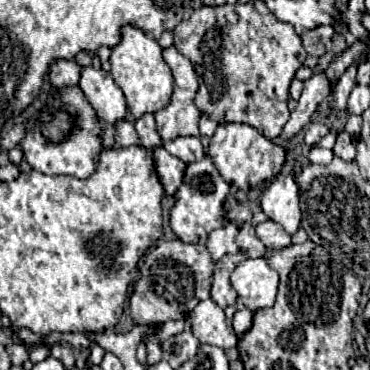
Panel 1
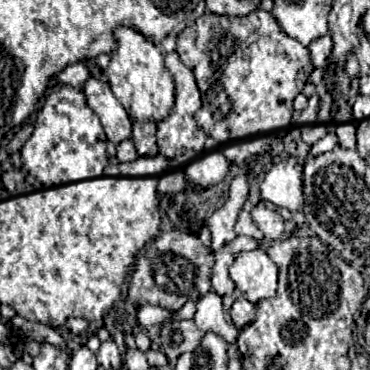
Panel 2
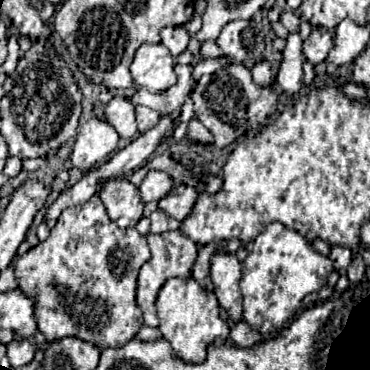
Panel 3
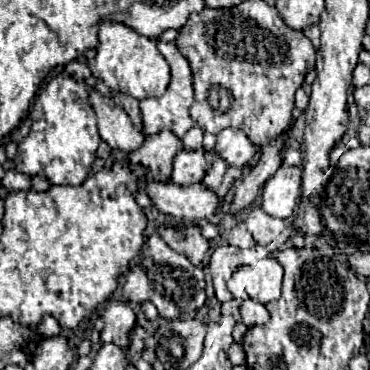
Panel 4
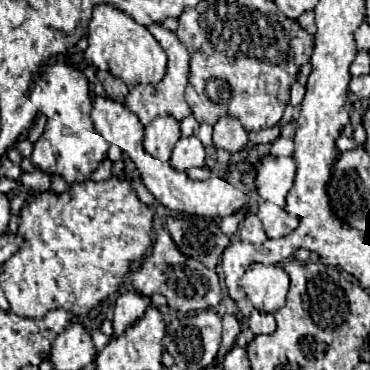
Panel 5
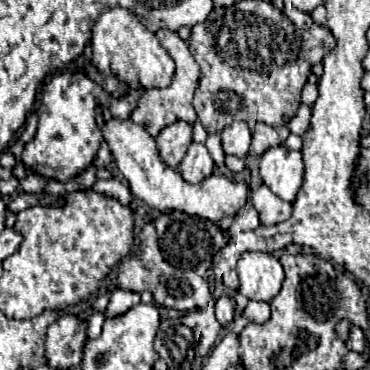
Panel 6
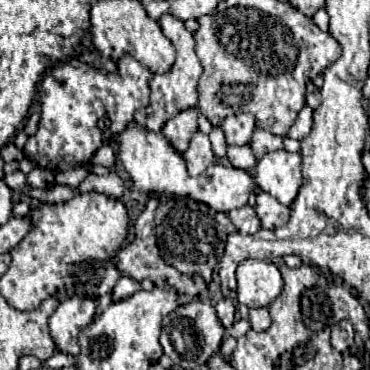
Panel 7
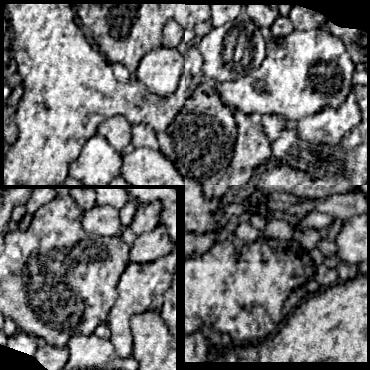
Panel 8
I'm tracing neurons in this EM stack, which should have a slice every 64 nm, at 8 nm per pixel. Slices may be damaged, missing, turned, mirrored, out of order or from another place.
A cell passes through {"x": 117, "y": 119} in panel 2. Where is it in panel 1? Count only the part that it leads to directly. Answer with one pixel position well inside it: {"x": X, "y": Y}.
{"x": 108, "y": 100}

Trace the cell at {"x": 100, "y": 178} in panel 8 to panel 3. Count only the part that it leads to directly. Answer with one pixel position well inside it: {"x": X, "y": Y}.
{"x": 97, "y": 139}

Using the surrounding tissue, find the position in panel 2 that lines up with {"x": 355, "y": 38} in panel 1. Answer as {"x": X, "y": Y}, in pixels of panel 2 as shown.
{"x": 357, "y": 51}

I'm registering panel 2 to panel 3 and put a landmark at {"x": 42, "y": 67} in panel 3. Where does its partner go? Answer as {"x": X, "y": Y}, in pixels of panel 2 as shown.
{"x": 359, "y": 236}

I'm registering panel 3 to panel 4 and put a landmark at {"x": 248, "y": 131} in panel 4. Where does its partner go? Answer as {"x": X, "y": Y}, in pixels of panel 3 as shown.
{"x": 102, "y": 217}

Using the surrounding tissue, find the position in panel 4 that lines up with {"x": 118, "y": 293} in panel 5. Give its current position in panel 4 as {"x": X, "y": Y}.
{"x": 105, "y": 294}

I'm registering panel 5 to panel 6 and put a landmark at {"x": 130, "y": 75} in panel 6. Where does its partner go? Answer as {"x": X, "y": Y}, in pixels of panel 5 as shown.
{"x": 123, "y": 64}

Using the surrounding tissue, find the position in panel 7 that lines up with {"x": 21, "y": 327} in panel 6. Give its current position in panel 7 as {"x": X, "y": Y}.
{"x": 23, "y": 320}

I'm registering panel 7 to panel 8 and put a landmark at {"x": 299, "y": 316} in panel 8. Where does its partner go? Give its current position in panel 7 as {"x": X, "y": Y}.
{"x": 22, "y": 104}

